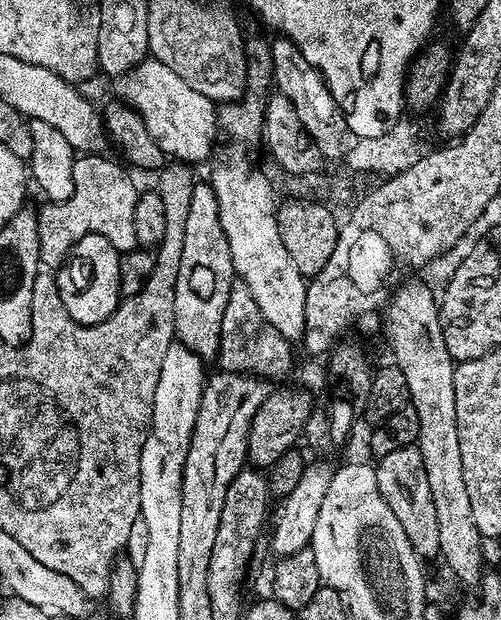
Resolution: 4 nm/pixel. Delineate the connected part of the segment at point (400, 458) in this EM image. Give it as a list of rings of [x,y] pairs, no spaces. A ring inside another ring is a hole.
[[[418,447],[398,448],[393,454],[378,457],[374,469],[381,498],[389,502],[389,510],[393,510],[397,522],[401,522],[401,530],[405,530],[415,553],[424,561],[436,559],[441,550],[441,529],[437,527],[437,510],[433,510],[433,494],[429,490],[429,478],[425,478],[425,462],[421,462]]]

